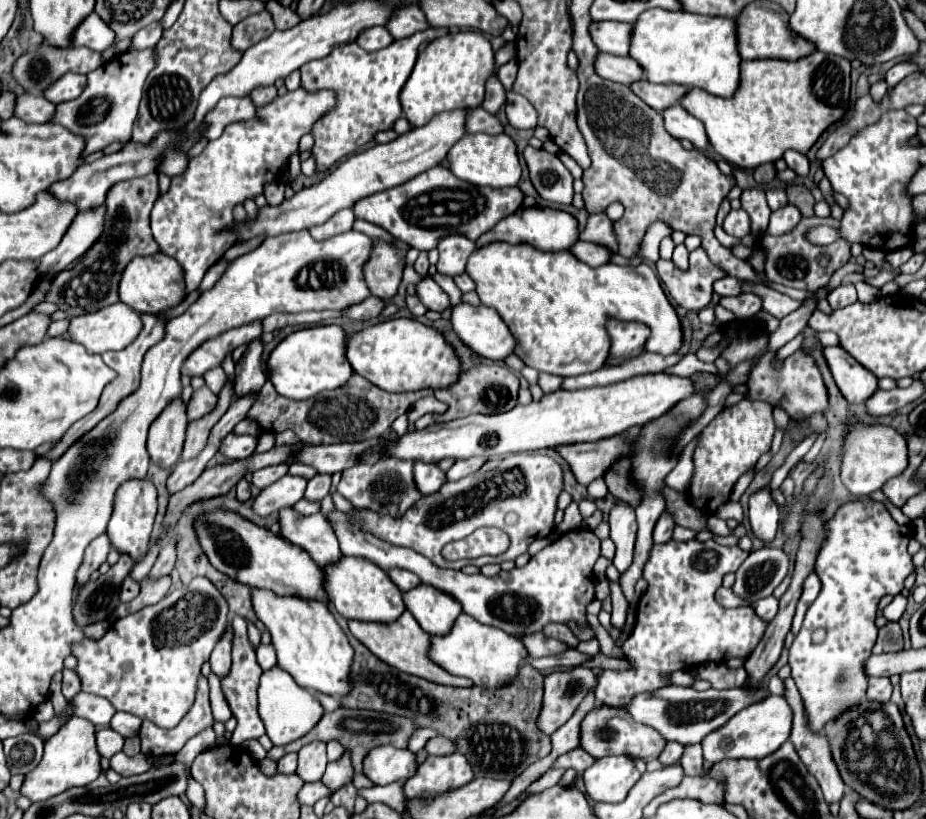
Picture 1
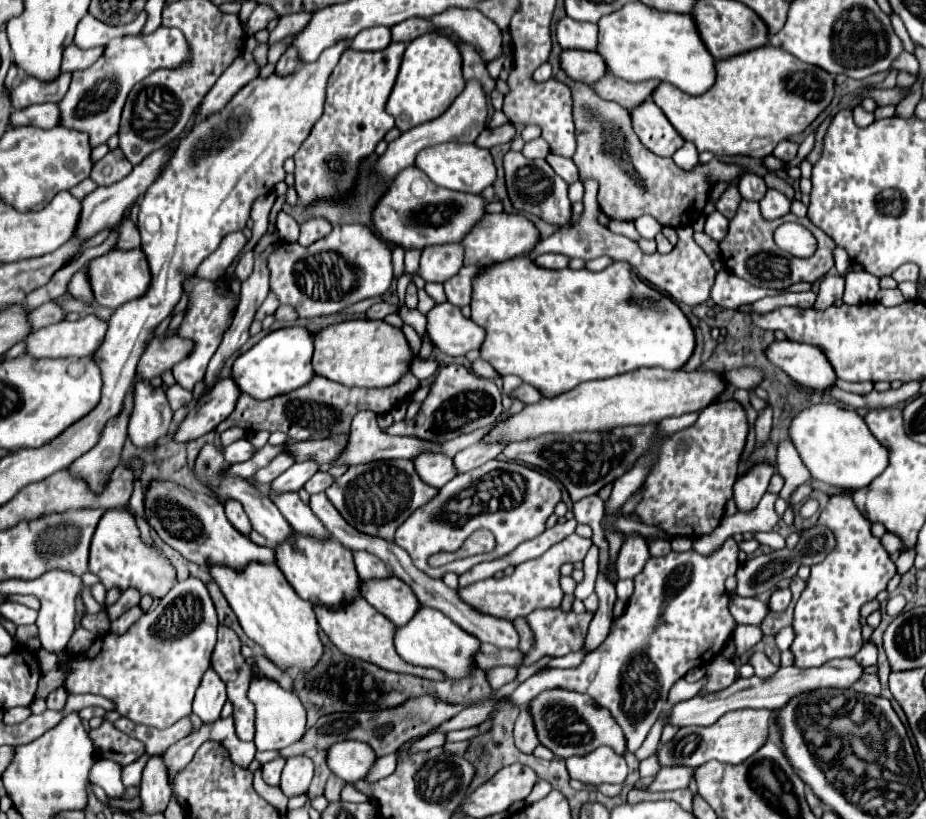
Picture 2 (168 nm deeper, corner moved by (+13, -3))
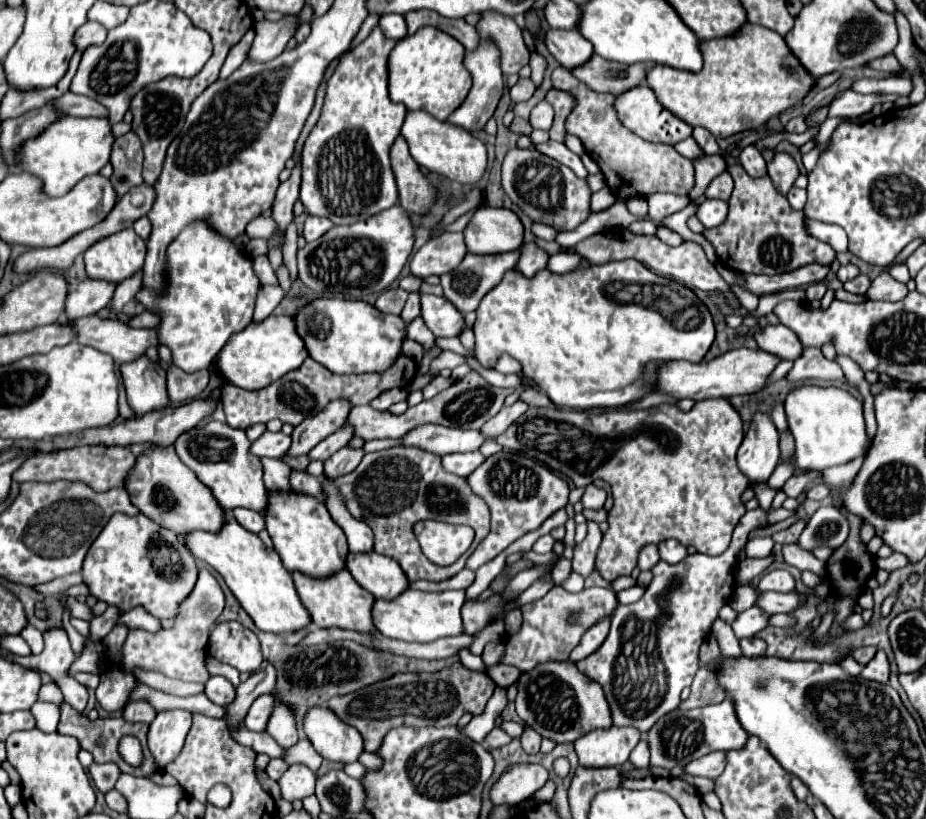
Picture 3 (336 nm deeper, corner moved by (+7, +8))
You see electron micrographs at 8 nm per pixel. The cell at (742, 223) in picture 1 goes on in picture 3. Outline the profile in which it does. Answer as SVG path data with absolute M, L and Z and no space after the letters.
M706 199L698 211L696 217L704 227L716 227L724 223L724 217L728 213L728 203L720 201L720 199Z

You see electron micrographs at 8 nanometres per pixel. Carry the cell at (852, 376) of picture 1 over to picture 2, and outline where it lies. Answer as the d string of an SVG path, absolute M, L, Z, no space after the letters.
M792 340L774 342L766 354L774 366L782 368L792 380L814 392L826 394L828 388L836 386L838 376L832 364L822 354L822 350L812 344Z

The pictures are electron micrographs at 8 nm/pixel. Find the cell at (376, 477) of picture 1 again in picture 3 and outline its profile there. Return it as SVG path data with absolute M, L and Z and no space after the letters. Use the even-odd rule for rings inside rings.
M396 447L366 453L352 473L336 479L336 485L340 485L340 493L344 493L348 501L348 511L372 527L374 551L398 561L398 565L410 581L444 581L454 577L460 569L464 569L466 559L490 531L490 511L484 505L482 497L472 493L464 477L446 473L438 455L418 447ZM428 519L452 525L468 525L476 531L474 543L462 557L462 563L450 567L436 567L424 557L414 535L414 525L418 521ZM436 569L440 569L438 575Z

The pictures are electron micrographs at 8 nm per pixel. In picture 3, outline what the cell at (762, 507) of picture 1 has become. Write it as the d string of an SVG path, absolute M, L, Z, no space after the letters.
M760 411L754 413L736 455L738 467L750 477L750 483L766 481L776 469L780 461L778 437L778 429L774 427L770 415Z

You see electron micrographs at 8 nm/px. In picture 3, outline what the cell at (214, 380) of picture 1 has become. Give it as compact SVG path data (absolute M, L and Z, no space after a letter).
M200 219L190 223L170 245L166 251L166 285L164 291L156 289L140 289L136 293L136 301L142 303L150 313L160 317L160 323L156 325L158 331L158 343L166 345L174 353L174 363L184 369L186 373L194 373L198 369L208 369L218 355L218 351L226 345L230 335L242 331L250 321L254 313L254 301L256 293L260 289L260 281L252 271L252 257L246 249L240 249L234 245L232 239L222 237L216 233L208 221Z

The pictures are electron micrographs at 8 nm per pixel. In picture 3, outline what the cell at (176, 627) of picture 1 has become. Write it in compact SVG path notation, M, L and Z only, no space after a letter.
M200 569L200 577L196 583L196 589L190 593L188 601L180 605L180 613L174 619L174 627L170 631L160 629L158 633L146 633L142 629L130 631L128 639L124 643L124 657L120 657L118 665L124 667L124 671L132 671L132 667L142 667L150 671L164 673L166 677L172 679L182 679L182 681L196 681L196 683L206 683L208 681L208 671L204 667L204 657L206 657L206 645L210 637L210 629L216 623L224 609L224 593L216 581L216 577L208 569Z

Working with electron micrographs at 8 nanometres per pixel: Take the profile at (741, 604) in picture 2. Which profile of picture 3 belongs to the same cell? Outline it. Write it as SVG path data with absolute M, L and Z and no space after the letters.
M796 591L790 593L760 593L756 603L768 611L768 613L794 613L796 609L800 609L806 599L800 597Z

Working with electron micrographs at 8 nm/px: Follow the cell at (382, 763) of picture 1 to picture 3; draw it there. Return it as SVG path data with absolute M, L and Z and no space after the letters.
M314 705L304 717L304 733L328 761L354 763L362 753L362 737L326 705Z

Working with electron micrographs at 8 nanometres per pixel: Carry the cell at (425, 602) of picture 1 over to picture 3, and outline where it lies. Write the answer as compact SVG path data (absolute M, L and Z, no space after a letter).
M348 553L346 569L376 599L392 599L408 589L408 579L396 561L370 553Z

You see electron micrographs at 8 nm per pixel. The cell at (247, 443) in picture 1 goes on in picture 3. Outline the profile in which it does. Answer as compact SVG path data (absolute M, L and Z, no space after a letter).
M266 431L260 439L256 439L252 443L252 453L256 457L276 457L276 459L280 459L280 457L284 457L284 453L288 453L290 445L292 445L292 437L284 435L282 431L280 433Z

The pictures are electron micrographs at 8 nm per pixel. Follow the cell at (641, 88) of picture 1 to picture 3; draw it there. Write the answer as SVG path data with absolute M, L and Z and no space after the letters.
M592 55L584 65L574 67L572 75L586 83L592 91L620 95L626 89L632 89L632 85L640 85L646 79L646 71L650 67L652 63L624 65L602 59L600 55Z

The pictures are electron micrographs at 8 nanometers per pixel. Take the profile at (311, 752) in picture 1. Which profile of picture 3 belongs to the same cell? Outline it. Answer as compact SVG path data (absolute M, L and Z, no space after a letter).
M290 765L290 769L282 775L282 779L278 779L280 795L288 803L302 801L304 797L312 795L314 783L316 783L316 775L304 765Z

